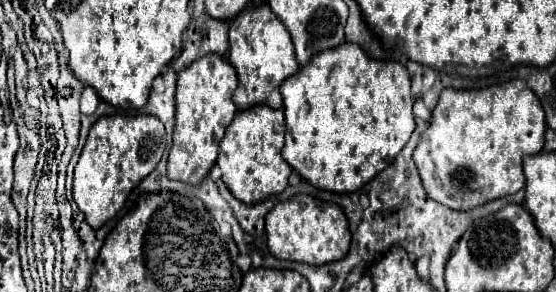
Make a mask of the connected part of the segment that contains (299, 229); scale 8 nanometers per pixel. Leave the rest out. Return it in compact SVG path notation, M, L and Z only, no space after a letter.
M296 194L286 202L278 202L266 216L266 242L272 256L312 266L342 260L350 248L350 230L344 210L306 194Z

